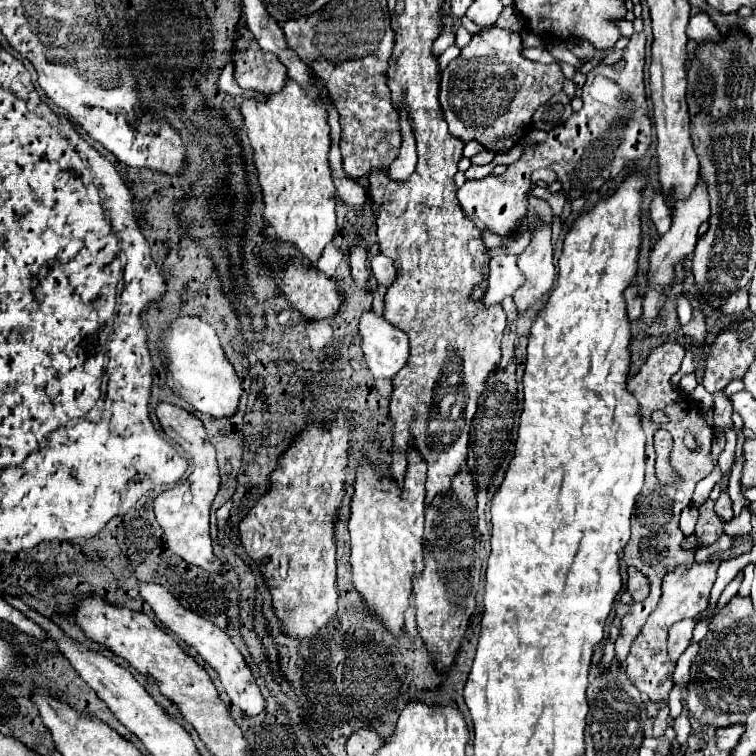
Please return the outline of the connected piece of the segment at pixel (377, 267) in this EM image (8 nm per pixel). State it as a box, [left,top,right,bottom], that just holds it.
[371,254,397,286]

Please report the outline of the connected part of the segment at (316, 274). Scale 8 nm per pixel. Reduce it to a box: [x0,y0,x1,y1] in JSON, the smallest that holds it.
[283,262,341,320]

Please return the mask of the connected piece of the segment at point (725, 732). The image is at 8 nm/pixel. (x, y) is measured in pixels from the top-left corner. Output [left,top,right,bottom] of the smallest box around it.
[717,724,745,752]

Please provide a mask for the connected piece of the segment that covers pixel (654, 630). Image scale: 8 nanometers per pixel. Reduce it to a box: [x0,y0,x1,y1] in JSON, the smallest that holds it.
[627,558,723,702]

